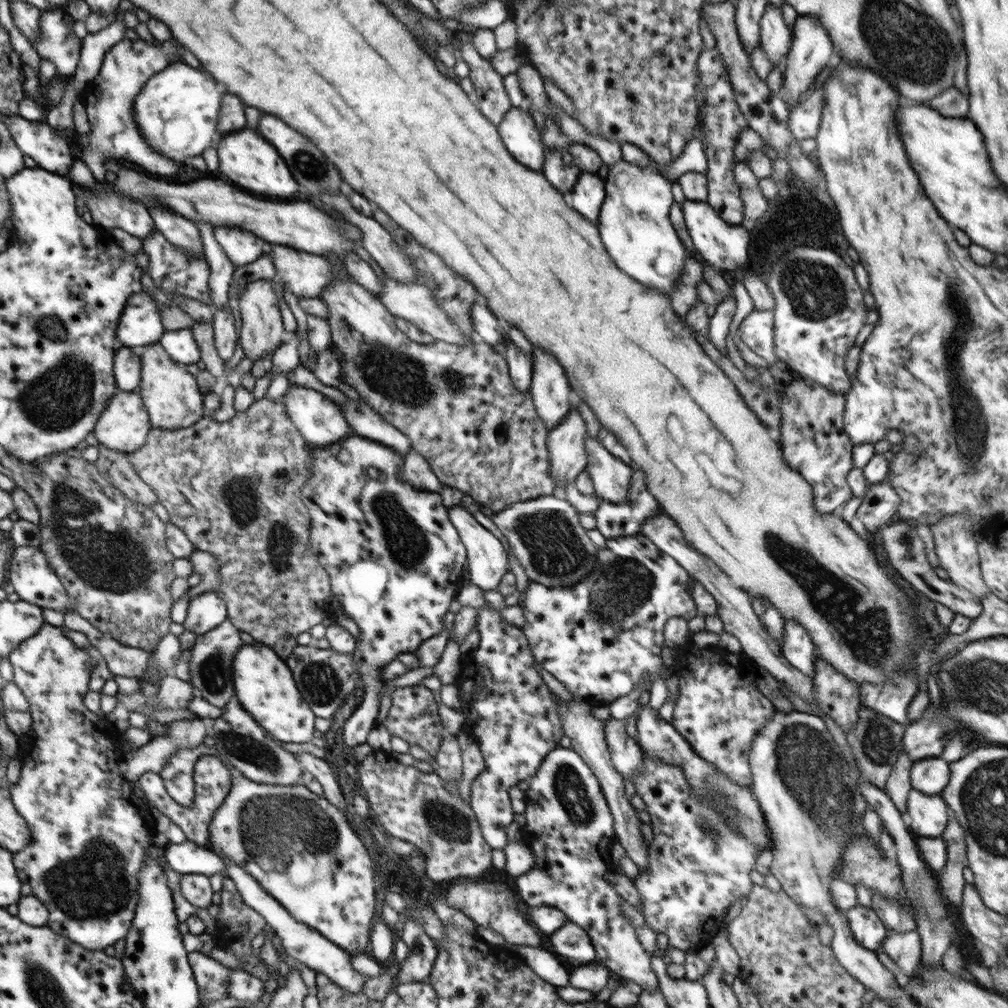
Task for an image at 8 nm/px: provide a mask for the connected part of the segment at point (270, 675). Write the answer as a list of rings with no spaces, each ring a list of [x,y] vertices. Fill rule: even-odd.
[[[244,643],[233,660],[237,700],[274,738],[282,742],[309,742],[314,737],[315,714],[296,686],[287,662],[268,645]]]

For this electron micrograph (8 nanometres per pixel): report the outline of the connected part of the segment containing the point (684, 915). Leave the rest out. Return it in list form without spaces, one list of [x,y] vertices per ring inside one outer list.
[[[645,752],[643,759],[644,766],[637,770],[634,785],[651,816],[654,837],[648,850],[648,869],[639,870],[633,882],[646,911],[644,916],[648,927],[656,934],[665,933],[670,948],[688,953],[710,944],[725,927],[726,914],[730,908],[748,897],[754,886],[750,872],[756,870],[756,859],[761,850],[745,838],[739,828],[732,828],[723,814],[693,794],[691,784],[688,784],[684,770],[679,766],[665,764],[659,758],[650,758]]]

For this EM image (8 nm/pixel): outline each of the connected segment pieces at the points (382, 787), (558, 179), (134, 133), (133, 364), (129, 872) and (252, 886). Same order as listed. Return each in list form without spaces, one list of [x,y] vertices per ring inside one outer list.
[[[381,749],[369,753],[361,763],[358,763],[357,771],[358,788],[369,802],[371,812],[378,817],[385,832],[401,841],[415,844],[427,856],[425,874],[432,882],[438,884],[457,877],[480,879],[496,871],[492,866],[493,848],[484,840],[470,803],[464,803],[460,799],[458,782],[446,782],[435,771],[423,773],[417,767],[406,766]]]
[[[545,146],[545,159],[541,172],[554,185],[554,188],[564,196],[568,192],[572,192],[582,170],[574,164],[569,149],[557,151]]]
[[[124,38],[106,52],[98,74],[86,84],[86,89],[81,91],[82,100],[89,110],[87,117],[90,131],[77,136],[77,147],[80,149],[80,158],[86,163],[96,181],[105,181],[107,170],[104,164],[111,160],[135,162],[148,172],[156,174],[177,172],[178,162],[156,154],[141,135],[133,117],[133,102],[144,83],[154,74],[171,66],[173,62],[182,61],[177,50],[178,41],[175,39],[148,44],[142,39],[132,41]]]
[[[120,347],[115,356],[115,383],[119,391],[137,391],[141,381],[141,357],[132,353],[131,348]]]
[[[44,622],[42,628],[35,635],[24,640],[19,644],[18,648],[8,656],[14,669],[14,684],[18,685],[18,688],[24,693],[24,696],[28,699],[33,718],[32,726],[29,731],[19,735],[19,750],[17,751],[16,758],[21,762],[21,771],[19,774],[18,782],[11,783],[10,785],[10,798],[18,811],[18,814],[24,818],[27,822],[28,828],[31,832],[31,841],[15,854],[15,865],[18,870],[20,880],[24,883],[28,883],[32,889],[32,896],[36,896],[42,904],[46,905],[48,910],[47,925],[58,933],[59,936],[67,937],[71,942],[82,945],[83,948],[92,951],[105,950],[108,946],[116,944],[120,938],[128,936],[128,932],[131,931],[132,920],[135,919],[136,905],[139,904],[139,886],[138,875],[142,871],[142,866],[145,866],[145,858],[149,856],[149,852],[155,846],[153,842],[154,833],[150,831],[150,828],[146,826],[146,816],[150,814],[152,808],[156,808],[158,812],[165,814],[180,827],[186,836],[188,841],[194,842],[198,846],[208,847],[210,845],[210,831],[209,826],[213,817],[213,814],[208,812],[202,812],[200,809],[193,805],[187,807],[176,801],[170,793],[167,791],[166,782],[159,774],[155,772],[146,772],[137,781],[129,781],[126,776],[118,770],[118,762],[122,760],[122,746],[120,746],[120,732],[114,728],[113,724],[107,719],[96,716],[94,712],[90,712],[86,706],[84,706],[84,694],[88,692],[88,680],[90,680],[90,662],[93,662],[92,668],[94,668],[94,659],[90,658],[90,655],[86,654],[86,651],[82,652],[80,648],[76,648],[66,636],[60,636],[62,630],[60,627],[54,628],[49,623]]]
[[[220,856],[220,858],[226,865],[224,874],[234,882],[238,892],[240,892],[240,896],[242,896],[242,900],[244,900],[244,904],[250,906],[264,918],[267,926],[272,928],[272,935],[276,935],[282,941],[282,946],[288,956],[295,959],[298,963],[300,962],[301,965],[310,967],[317,973],[325,974],[332,982],[335,982],[350,993],[363,992],[363,984],[367,977],[361,972],[354,970],[350,953],[327,940],[313,928],[296,921],[286,911],[286,908],[270,896],[269,893],[266,893],[264,888],[248,872],[240,868],[235,862],[232,862],[227,856]]]

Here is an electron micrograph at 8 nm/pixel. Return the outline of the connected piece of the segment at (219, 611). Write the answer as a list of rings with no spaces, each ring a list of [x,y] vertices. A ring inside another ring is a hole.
[[[206,591],[191,599],[183,625],[185,630],[201,635],[227,619],[226,601],[215,591]]]

